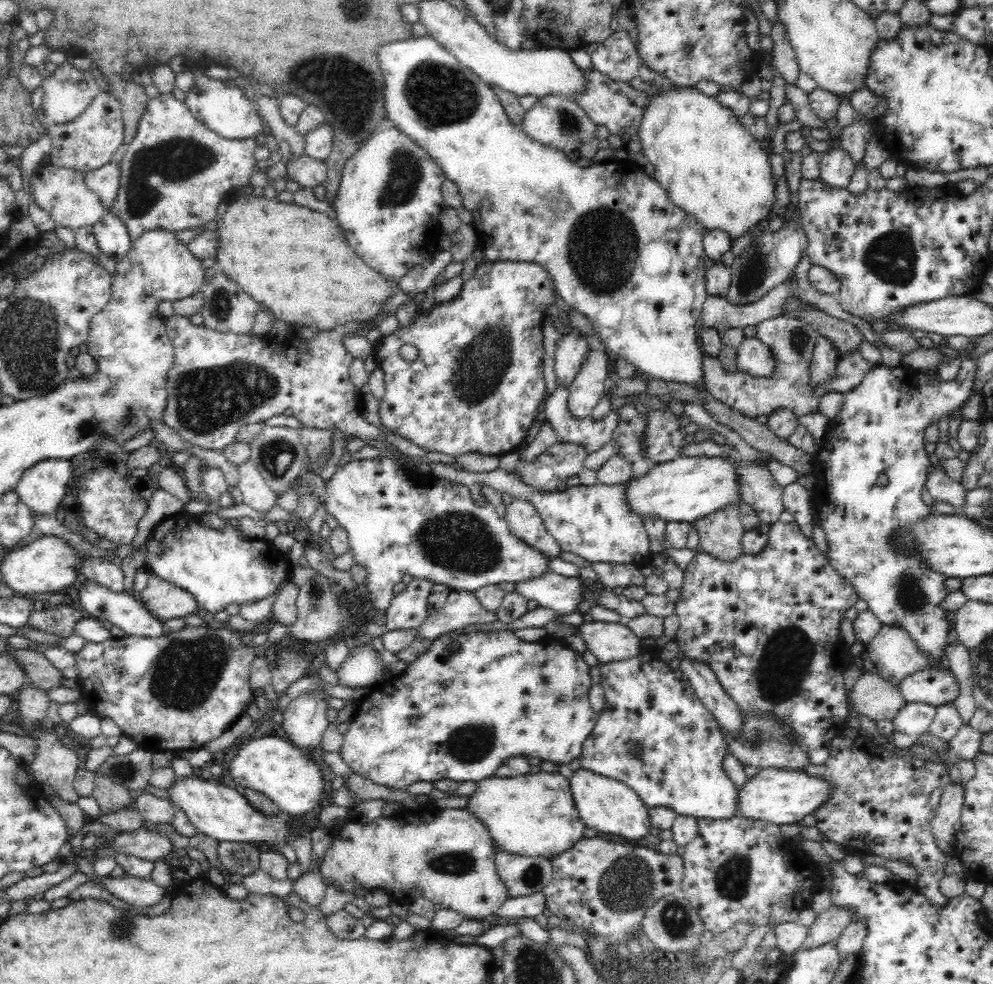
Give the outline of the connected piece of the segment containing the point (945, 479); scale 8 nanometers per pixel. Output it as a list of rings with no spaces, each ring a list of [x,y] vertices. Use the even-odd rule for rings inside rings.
[[[938,463],[934,465],[936,467],[935,472],[927,478],[927,488],[930,496],[933,500],[946,502],[957,510],[958,506],[964,504],[966,489],[962,486],[960,480],[950,478]]]

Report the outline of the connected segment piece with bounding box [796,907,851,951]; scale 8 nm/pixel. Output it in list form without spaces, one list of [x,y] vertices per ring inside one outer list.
[[[829,907],[824,914],[820,914],[808,928],[804,942],[796,951],[807,951],[828,943],[834,943],[840,933],[851,922],[849,910]]]

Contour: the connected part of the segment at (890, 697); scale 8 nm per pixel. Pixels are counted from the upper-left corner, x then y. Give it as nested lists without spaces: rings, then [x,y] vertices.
[[[862,672],[862,675],[853,686],[851,701],[859,714],[866,714],[868,718],[877,720],[893,720],[899,710],[907,703],[898,686],[890,684],[881,676],[870,672]]]

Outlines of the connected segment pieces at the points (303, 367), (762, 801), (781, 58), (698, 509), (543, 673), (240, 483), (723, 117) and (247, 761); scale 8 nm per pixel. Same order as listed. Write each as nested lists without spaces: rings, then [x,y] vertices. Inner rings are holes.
[[[174,314],[170,318],[166,319],[166,325],[170,341],[174,344],[176,364],[172,366],[170,378],[168,378],[167,381],[168,398],[167,407],[163,414],[163,422],[168,427],[176,430],[186,444],[200,446],[200,448],[206,448],[206,450],[216,450],[222,452],[225,447],[236,442],[235,437],[242,426],[247,424],[264,423],[265,420],[272,418],[272,416],[284,415],[284,411],[288,410],[288,408],[290,408],[292,416],[298,419],[298,423],[307,430],[310,430],[310,428],[316,428],[318,430],[331,432],[334,429],[338,429],[345,435],[346,438],[356,437],[356,439],[361,439],[362,441],[379,441],[381,443],[384,441],[384,433],[380,427],[373,426],[373,424],[366,422],[366,419],[362,416],[361,401],[359,400],[361,390],[356,390],[354,383],[352,383],[349,378],[349,369],[354,359],[344,349],[343,339],[346,334],[342,330],[330,330],[330,332],[320,331],[318,338],[314,338],[314,340],[305,340],[302,337],[301,329],[297,328],[296,330],[299,333],[290,335],[284,340],[276,340],[272,336],[238,336],[230,332],[213,332],[208,328],[204,328],[202,325],[194,326],[188,317]]]
[[[761,768],[760,771],[747,778],[743,788],[738,792],[735,816],[745,820],[762,820],[769,824],[798,824],[808,814],[813,814],[832,795],[832,786],[800,771],[788,771],[784,768]]]
[[[780,21],[772,25],[770,38],[773,42],[773,47],[769,52],[773,68],[782,76],[785,86],[796,85],[801,70],[799,69],[796,53],[790,41],[786,38],[784,25]]]
[[[678,457],[655,464],[648,472],[624,482],[628,509],[640,519],[654,518],[667,523],[693,523],[700,516],[720,510],[724,504],[738,502],[734,465],[722,457]]]
[[[512,630],[487,633],[452,633],[446,632],[430,642],[428,648],[416,656],[416,660],[408,663],[408,666],[397,676],[385,680],[378,687],[372,687],[362,692],[355,708],[353,719],[349,722],[349,729],[343,734],[343,743],[339,755],[347,764],[352,773],[358,774],[372,783],[386,786],[388,789],[406,790],[417,782],[434,783],[438,780],[454,780],[459,784],[463,782],[480,783],[496,773],[496,769],[507,758],[513,755],[527,755],[536,762],[548,761],[552,763],[566,764],[573,758],[578,758],[582,752],[582,744],[586,736],[596,724],[597,713],[590,706],[588,692],[592,686],[590,680],[590,667],[582,658],[582,654],[568,648],[564,642],[550,642],[550,644],[536,644],[520,640]],[[455,640],[460,645],[459,651],[450,655],[446,646]]]
[[[252,461],[242,462],[237,470],[237,488],[242,493],[244,504],[258,512],[266,512],[276,506],[277,494],[266,484],[262,473]]]
[[[675,86],[669,90],[659,88],[658,94],[649,96],[648,104],[644,104],[644,114],[640,118],[640,126],[638,126],[638,137],[640,137],[640,147],[642,153],[646,157],[646,162],[650,162],[655,169],[655,181],[666,191],[668,198],[676,206],[685,210],[689,215],[695,216],[707,230],[720,229],[727,232],[733,239],[740,238],[742,234],[752,230],[756,224],[760,224],[762,220],[766,220],[770,210],[774,204],[774,185],[772,178],[769,159],[765,148],[761,146],[756,135],[744,128],[744,125],[739,121],[739,118],[734,115],[732,110],[724,107],[714,97],[706,96],[700,90],[694,87],[678,87]]]
[[[264,735],[240,746],[227,767],[237,789],[254,790],[278,806],[282,814],[302,816],[317,811],[324,799],[322,768],[280,737]]]

